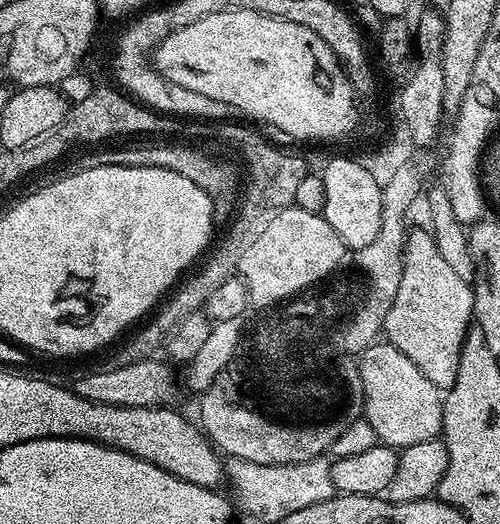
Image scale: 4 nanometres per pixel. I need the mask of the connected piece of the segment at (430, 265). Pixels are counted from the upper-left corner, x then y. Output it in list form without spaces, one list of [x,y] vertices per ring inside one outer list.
[[[409,230],[404,240],[404,264],[402,265],[402,281],[398,285],[398,293],[394,293],[394,305],[384,318],[382,335],[389,343],[393,343],[398,353],[406,353],[418,369],[442,393],[447,393],[458,377],[458,361],[460,360],[460,347],[464,337],[468,334],[470,324],[473,322],[472,296],[473,284],[469,280],[458,277],[454,269],[450,269],[450,261],[445,261],[442,253],[438,253],[438,245],[432,239],[431,230]]]

